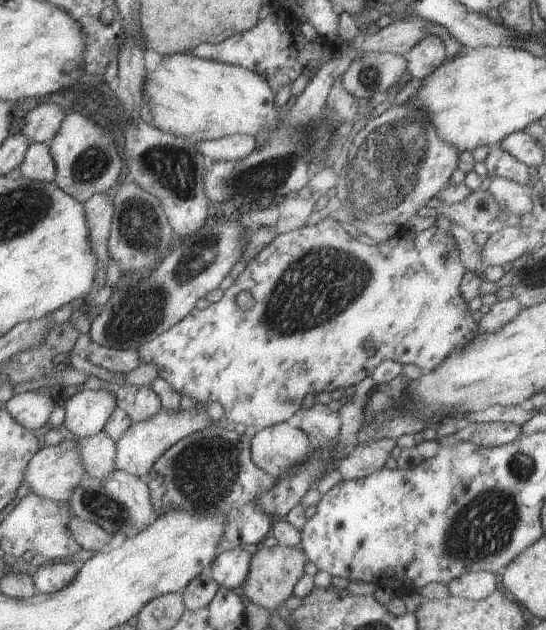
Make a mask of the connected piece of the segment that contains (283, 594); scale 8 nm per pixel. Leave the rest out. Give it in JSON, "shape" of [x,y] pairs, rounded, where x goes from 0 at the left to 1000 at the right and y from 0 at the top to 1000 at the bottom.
{"shape":[[[509,863],[505,868],[485,867],[467,879],[460,903],[460,917],[447,930],[449,949],[491,967],[509,967],[522,954],[540,944],[549,921],[562,911],[570,887],[553,868]]]}

